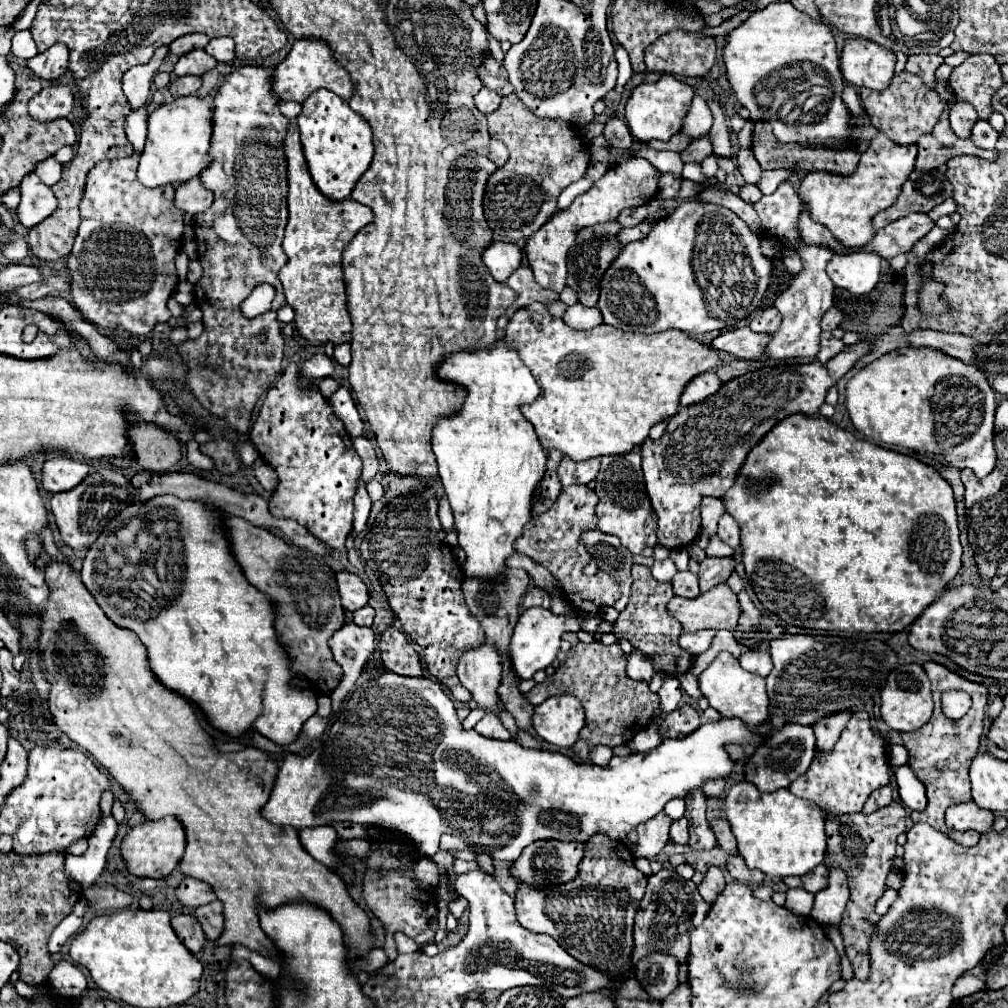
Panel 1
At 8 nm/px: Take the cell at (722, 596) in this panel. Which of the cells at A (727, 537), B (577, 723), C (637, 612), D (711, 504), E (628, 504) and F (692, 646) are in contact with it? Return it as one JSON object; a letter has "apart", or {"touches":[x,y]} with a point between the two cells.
{"A":"apart","B":"apart","C":{"touches":[672,614]},"D":"apart","E":"apart","F":{"touches":[699,630]}}

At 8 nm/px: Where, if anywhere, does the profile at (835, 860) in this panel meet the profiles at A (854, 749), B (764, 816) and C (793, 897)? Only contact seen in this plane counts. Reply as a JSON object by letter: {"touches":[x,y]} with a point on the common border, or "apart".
{"A":{"touches":[841,814]},"B":{"touches":[825,835]},"C":"apart"}

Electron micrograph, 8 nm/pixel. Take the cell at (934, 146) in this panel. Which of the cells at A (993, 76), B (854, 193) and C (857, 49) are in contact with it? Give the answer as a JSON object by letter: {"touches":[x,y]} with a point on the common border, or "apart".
{"A":"apart","B":{"touches":[915,156]},"C":"apart"}

